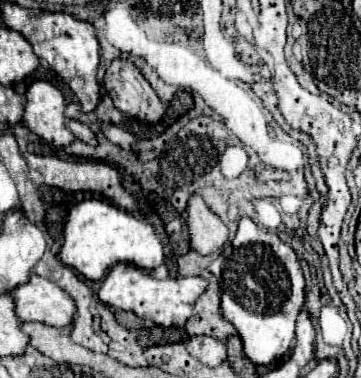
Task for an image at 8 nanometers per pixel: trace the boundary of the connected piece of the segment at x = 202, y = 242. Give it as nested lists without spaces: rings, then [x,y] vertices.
[[[193,193],[189,199],[187,227],[191,237],[191,249],[201,255],[209,255],[221,249],[229,237],[227,225],[205,205],[199,193]]]

